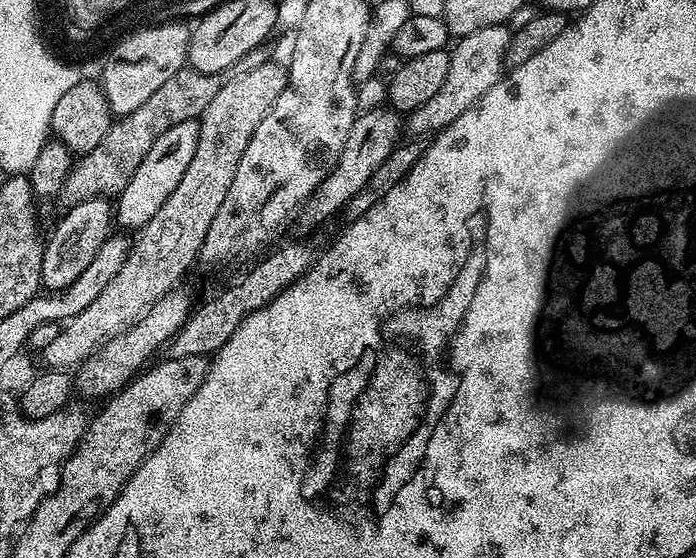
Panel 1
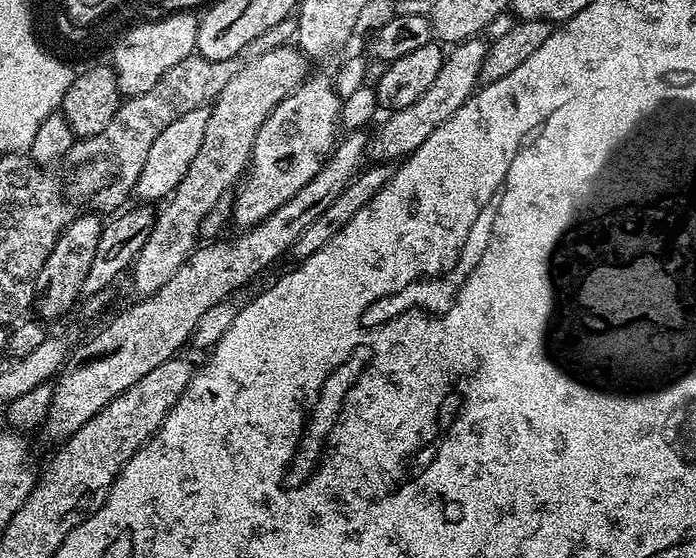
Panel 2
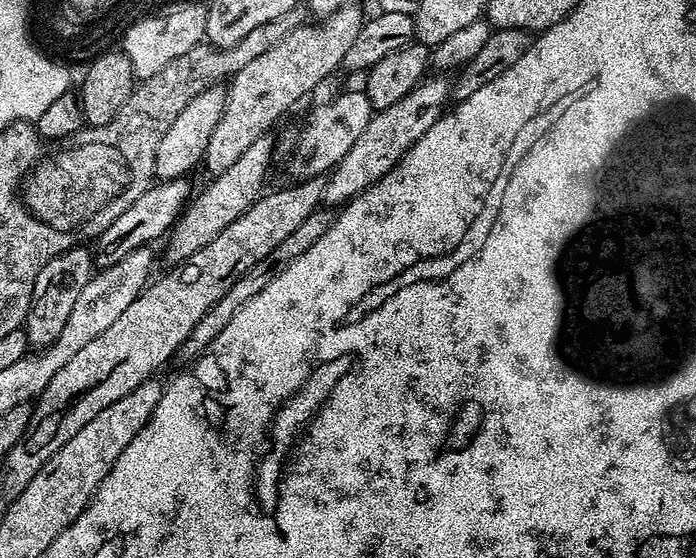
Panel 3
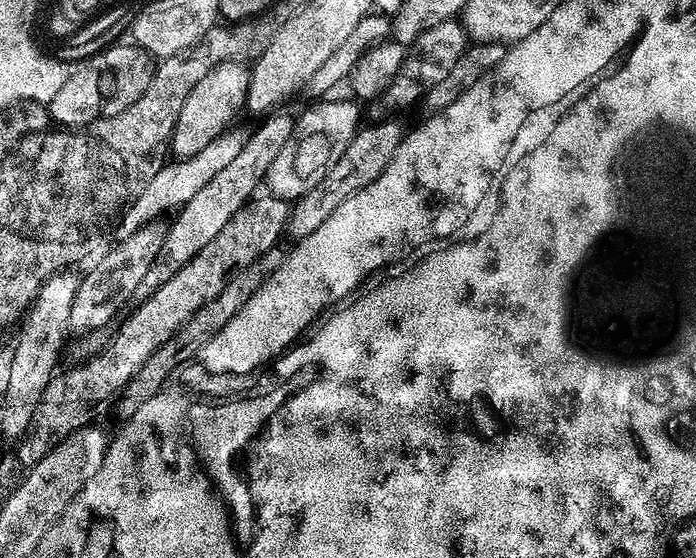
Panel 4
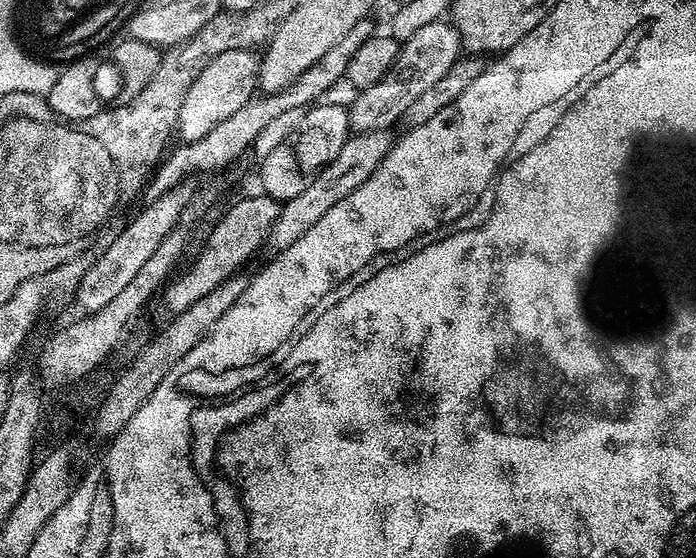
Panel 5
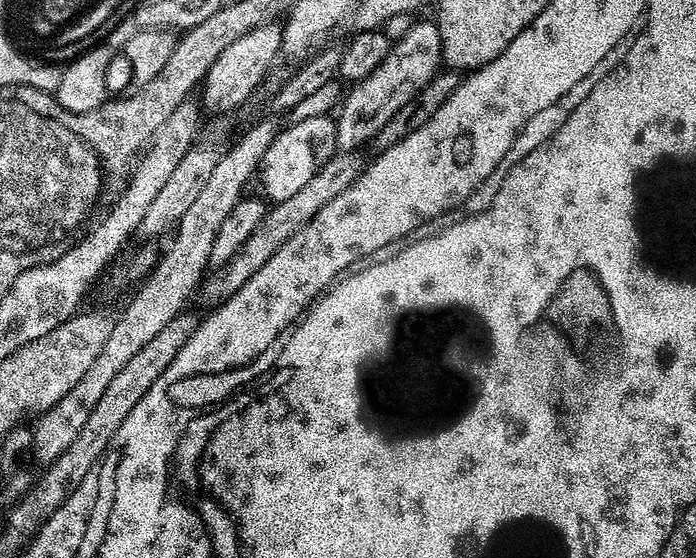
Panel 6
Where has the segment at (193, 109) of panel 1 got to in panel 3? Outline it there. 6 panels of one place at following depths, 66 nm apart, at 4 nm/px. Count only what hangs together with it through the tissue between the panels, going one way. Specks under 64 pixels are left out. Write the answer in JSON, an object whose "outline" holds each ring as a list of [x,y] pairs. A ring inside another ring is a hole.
{"outline":[[[286,18],[275,19],[274,22],[258,26],[232,48],[220,49],[213,47],[211,43],[201,42],[194,49],[174,58],[174,62],[162,66],[162,70],[158,70],[154,78],[141,80],[133,87],[130,98],[122,102],[122,110],[118,110],[118,114],[114,114],[108,124],[112,127],[112,132],[108,132],[108,136],[112,136],[112,144],[120,144],[120,148],[124,148],[124,156],[128,156],[128,164],[132,164],[132,192],[146,194],[146,190],[157,179],[158,145],[162,143],[166,130],[170,130],[170,125],[176,121],[178,114],[186,110],[186,102],[190,102],[190,98],[198,98],[198,94],[202,94],[207,88],[231,79],[247,63],[266,54],[298,27],[295,21],[290,21]]]}

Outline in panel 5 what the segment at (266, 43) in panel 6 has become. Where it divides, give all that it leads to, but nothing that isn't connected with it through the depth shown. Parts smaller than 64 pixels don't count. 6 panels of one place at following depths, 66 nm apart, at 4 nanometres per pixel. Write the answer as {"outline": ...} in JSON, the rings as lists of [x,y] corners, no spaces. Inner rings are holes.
{"outline":[[[251,48],[226,50],[226,54],[218,54],[218,58],[214,58],[202,70],[202,74],[190,82],[190,90],[186,90],[186,98],[182,98],[182,110],[178,110],[176,123],[176,132],[181,136],[179,139],[187,142],[206,138],[214,126],[219,126],[221,122],[226,122],[226,118],[242,110],[242,106],[246,106],[246,102],[257,95],[260,61],[261,57]]]}

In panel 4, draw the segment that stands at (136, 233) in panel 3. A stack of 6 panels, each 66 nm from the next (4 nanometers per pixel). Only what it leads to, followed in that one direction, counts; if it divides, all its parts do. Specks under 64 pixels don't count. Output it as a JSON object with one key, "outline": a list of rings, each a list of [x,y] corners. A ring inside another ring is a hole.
{"outline":[[[225,130],[220,133],[220,136],[214,138],[209,145],[204,145],[197,153],[192,156],[185,156],[183,158],[173,159],[173,164],[165,163],[158,170],[158,174],[154,174],[154,178],[149,185],[146,186],[140,194],[138,194],[135,201],[128,205],[119,217],[118,223],[115,225],[117,237],[123,238],[134,234],[138,229],[143,228],[146,224],[151,224],[160,215],[173,204],[176,210],[184,207],[184,204],[190,202],[194,198],[194,194],[202,189],[206,183],[210,182],[212,178],[220,170],[225,169],[227,165],[235,157],[244,146],[245,137],[235,136],[232,130]]]}

